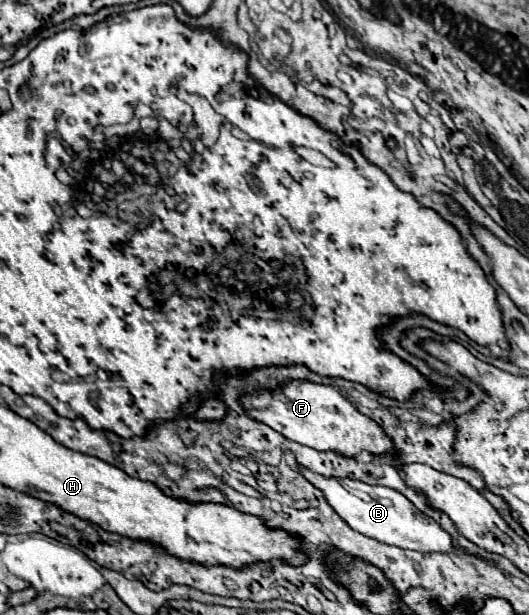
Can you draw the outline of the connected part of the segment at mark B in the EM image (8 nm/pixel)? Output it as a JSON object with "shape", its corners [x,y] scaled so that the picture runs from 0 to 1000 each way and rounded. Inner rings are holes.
{"shape":[[[567,763],[567,769],[597,789],[616,815],[628,821],[628,828],[677,867],[696,870],[703,876],[715,876],[733,886],[749,886],[760,893],[779,893],[779,896],[798,896],[798,899],[862,899],[870,889],[854,880],[854,873],[824,854],[809,837],[790,831],[760,802],[733,795],[733,792],[715,792],[715,789],[692,789],[684,782],[669,779],[616,779],[609,772],[597,772],[582,763]]]}

